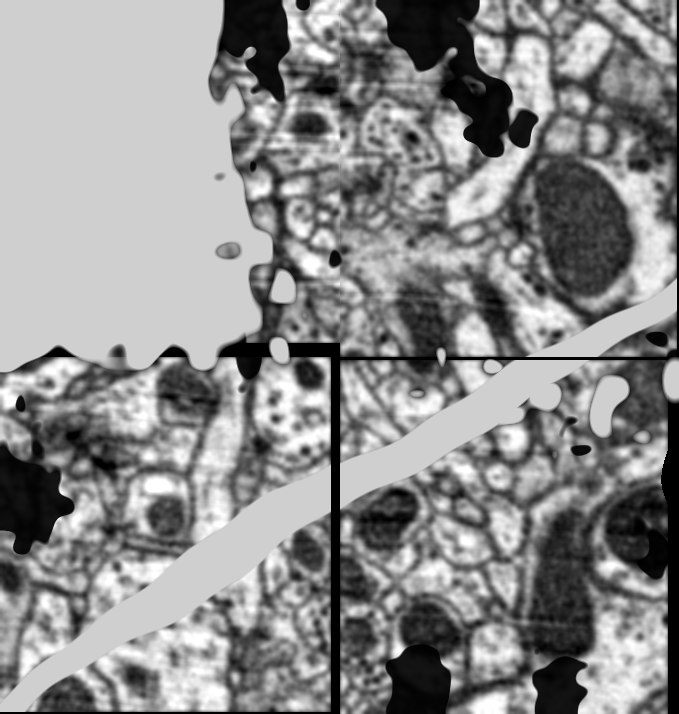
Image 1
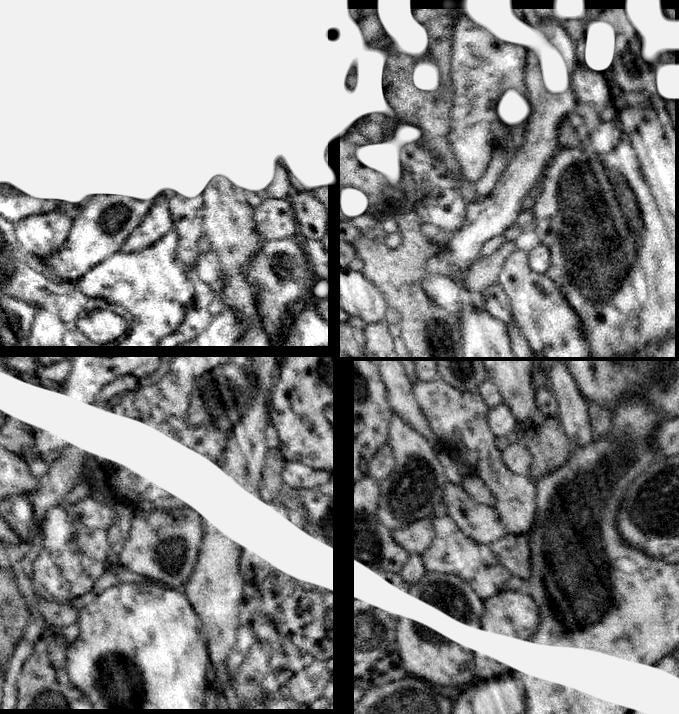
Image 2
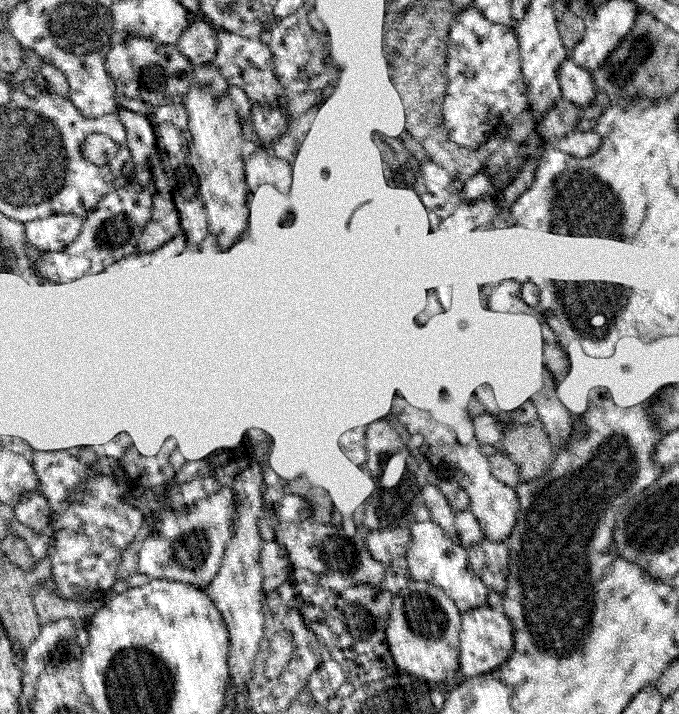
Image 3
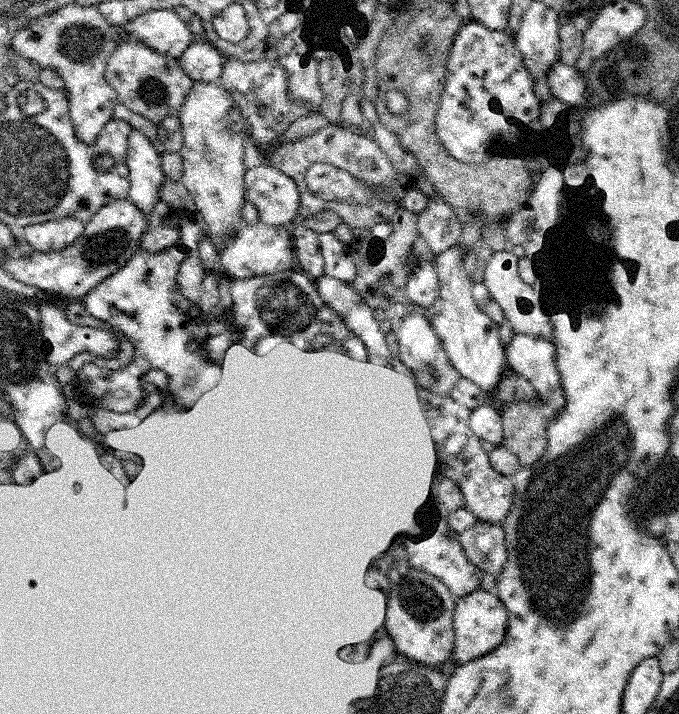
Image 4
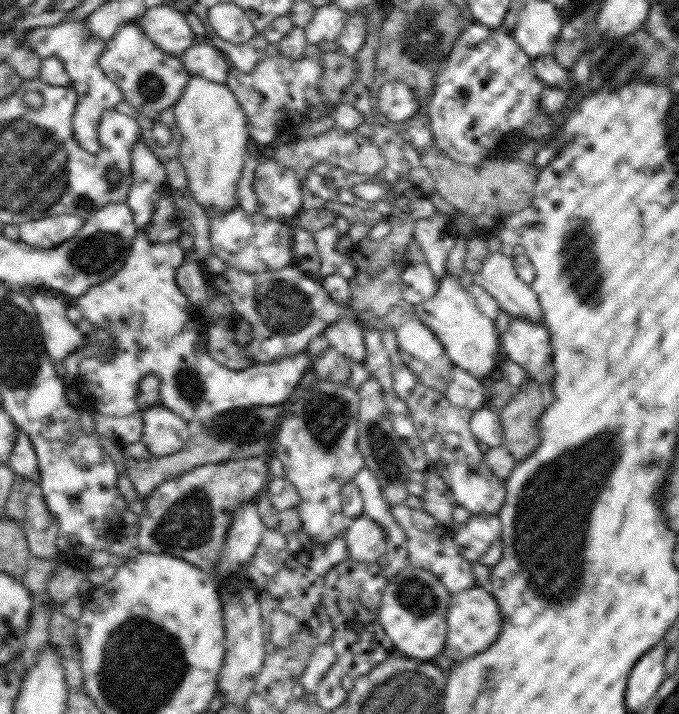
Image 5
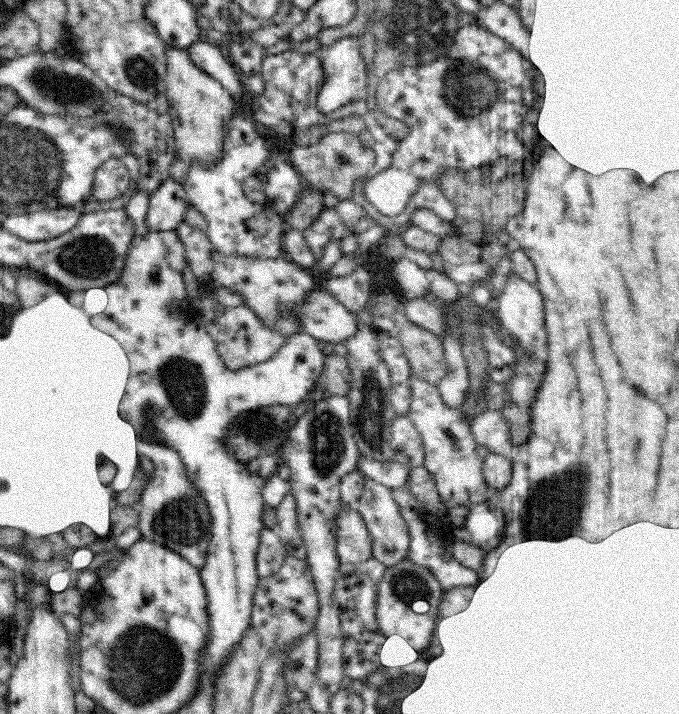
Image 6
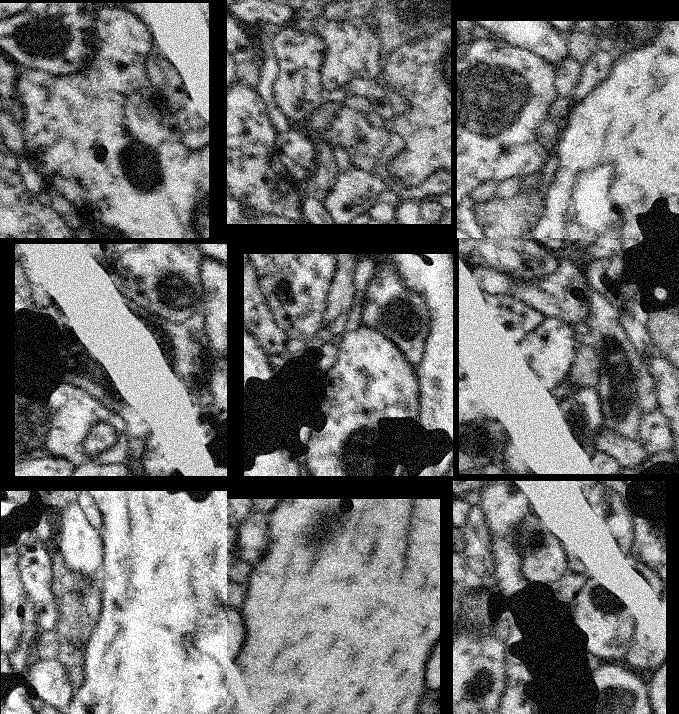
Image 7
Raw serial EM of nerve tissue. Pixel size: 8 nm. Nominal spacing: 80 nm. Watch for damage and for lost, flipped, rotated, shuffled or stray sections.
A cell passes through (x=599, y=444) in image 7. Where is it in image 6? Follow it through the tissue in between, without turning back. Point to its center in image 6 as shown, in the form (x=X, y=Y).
(x=390, y=474)

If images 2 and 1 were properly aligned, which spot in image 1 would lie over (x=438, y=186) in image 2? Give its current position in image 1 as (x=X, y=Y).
(x=417, y=170)

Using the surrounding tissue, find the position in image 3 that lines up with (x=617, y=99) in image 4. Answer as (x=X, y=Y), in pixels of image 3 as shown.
(x=617, y=88)

